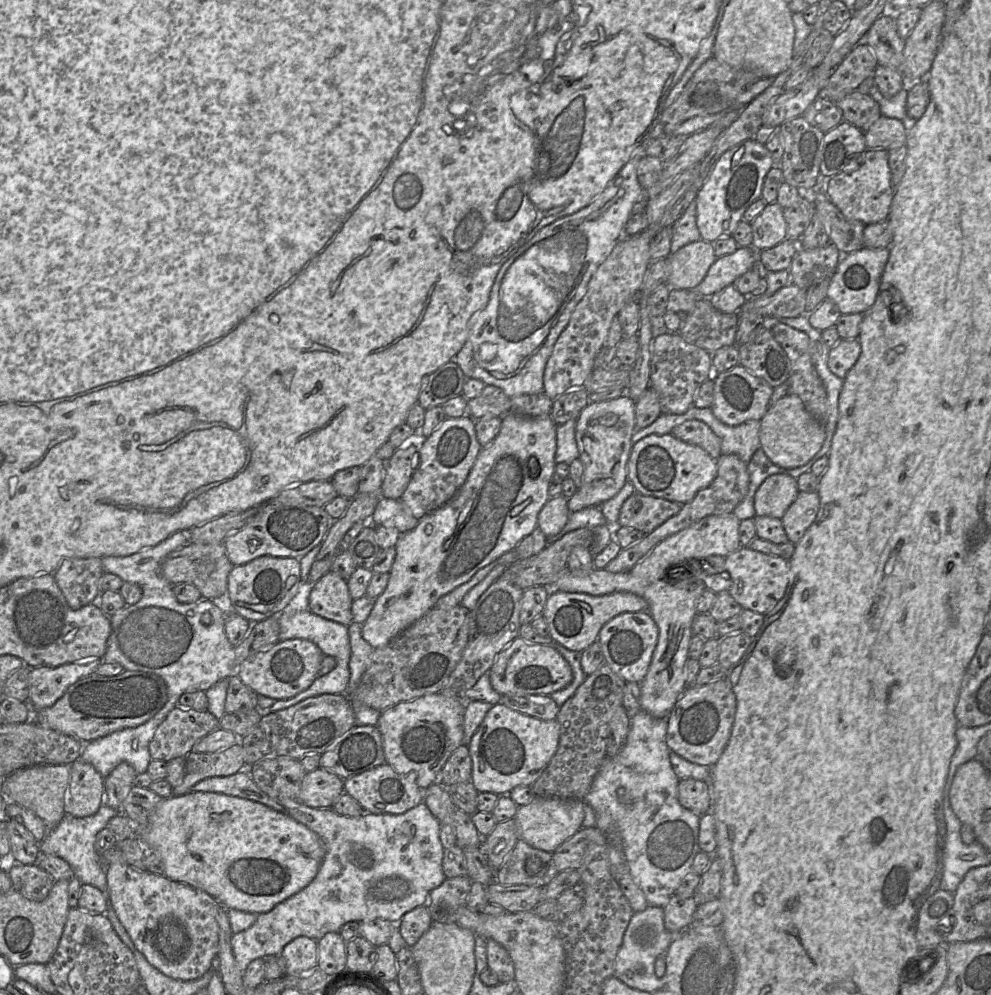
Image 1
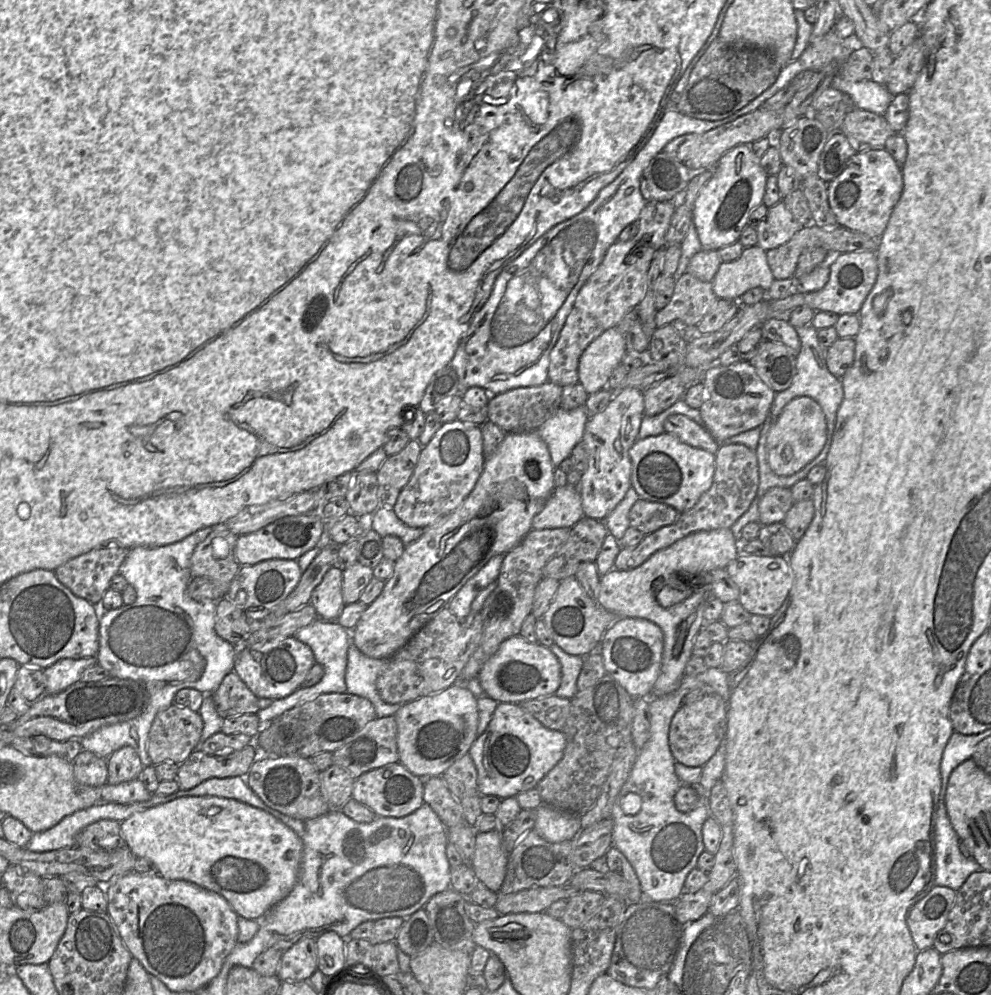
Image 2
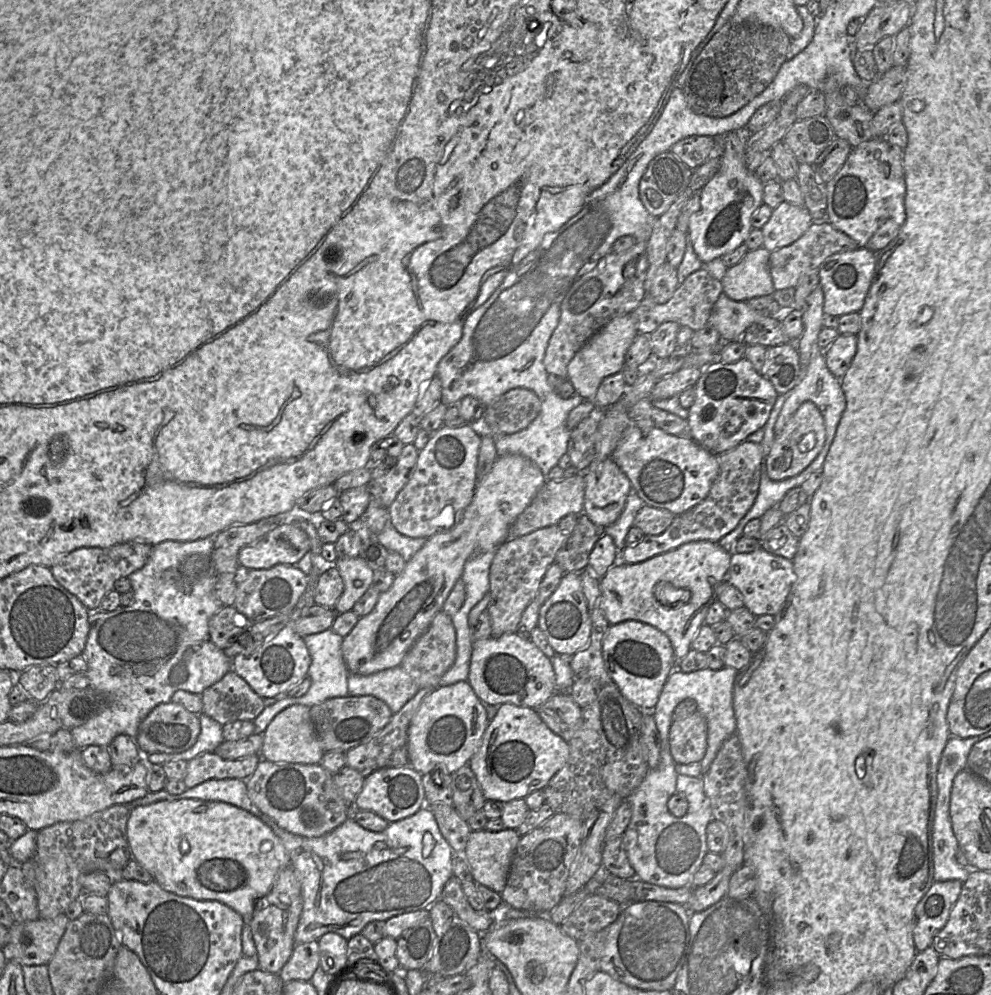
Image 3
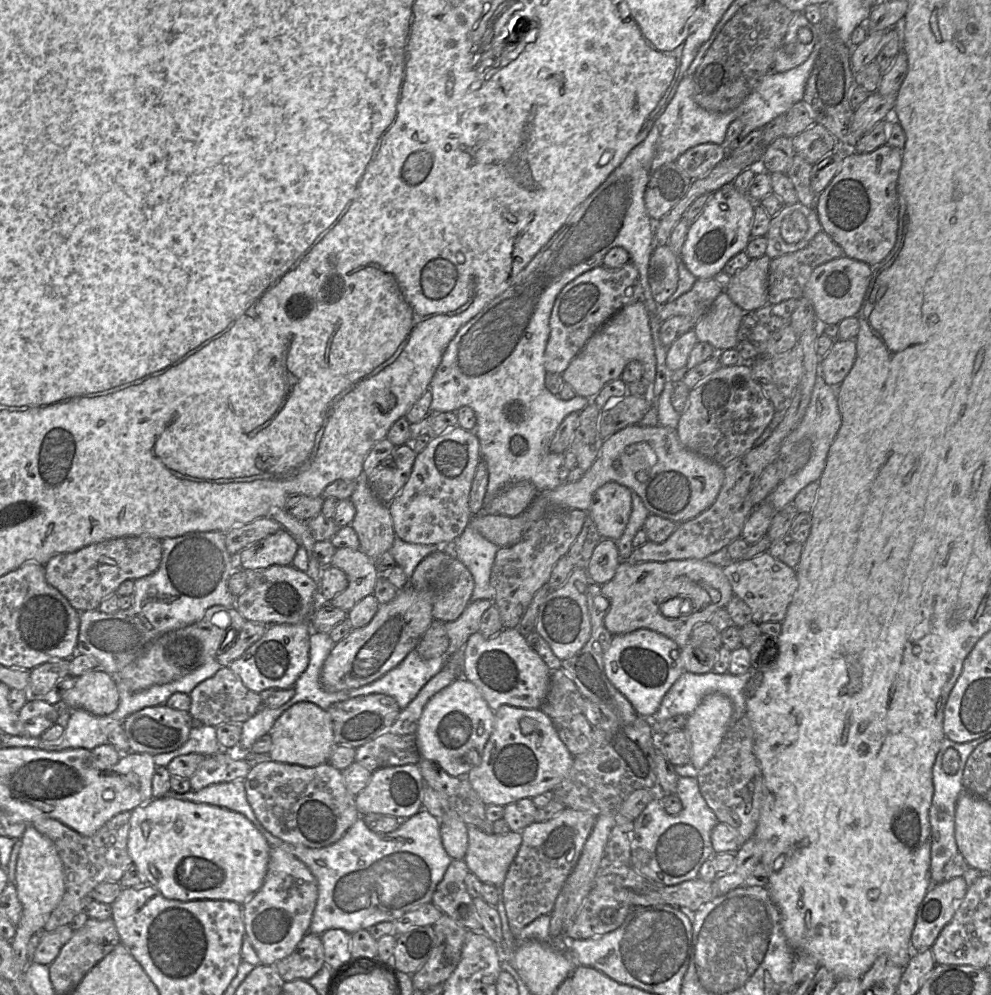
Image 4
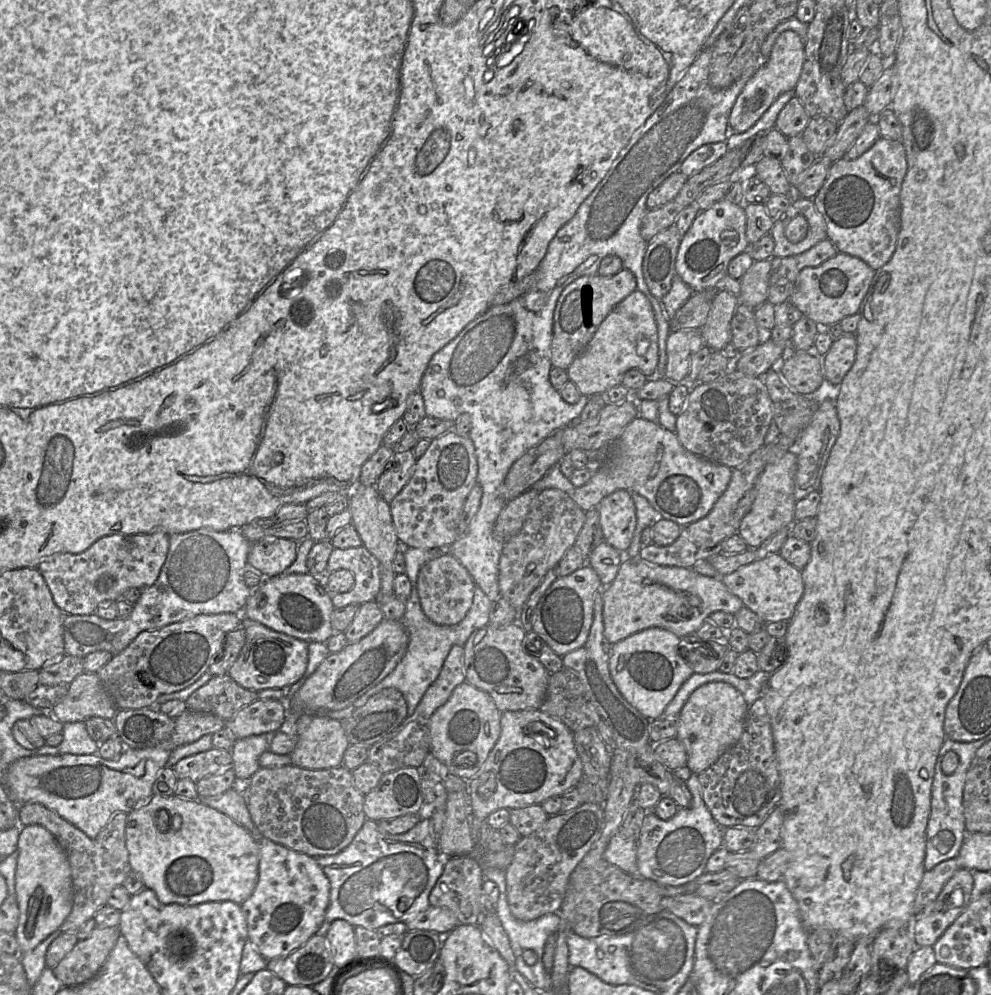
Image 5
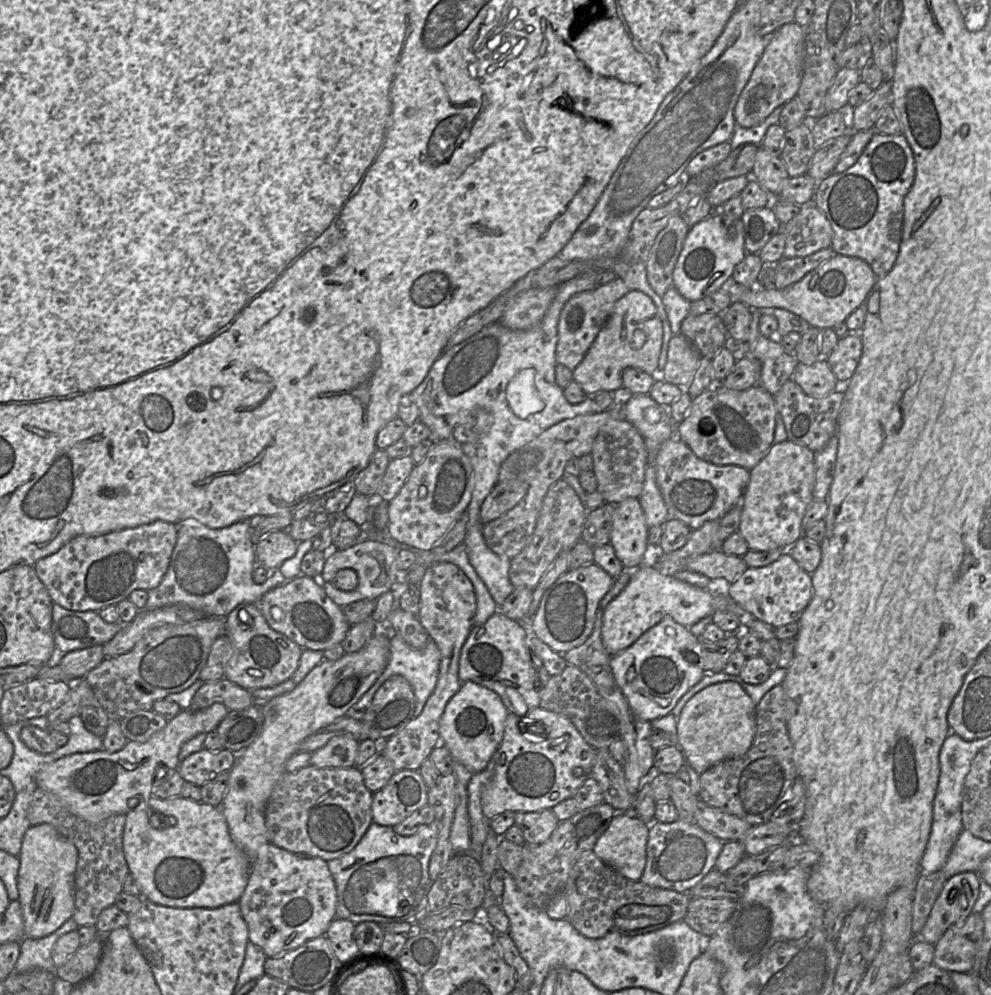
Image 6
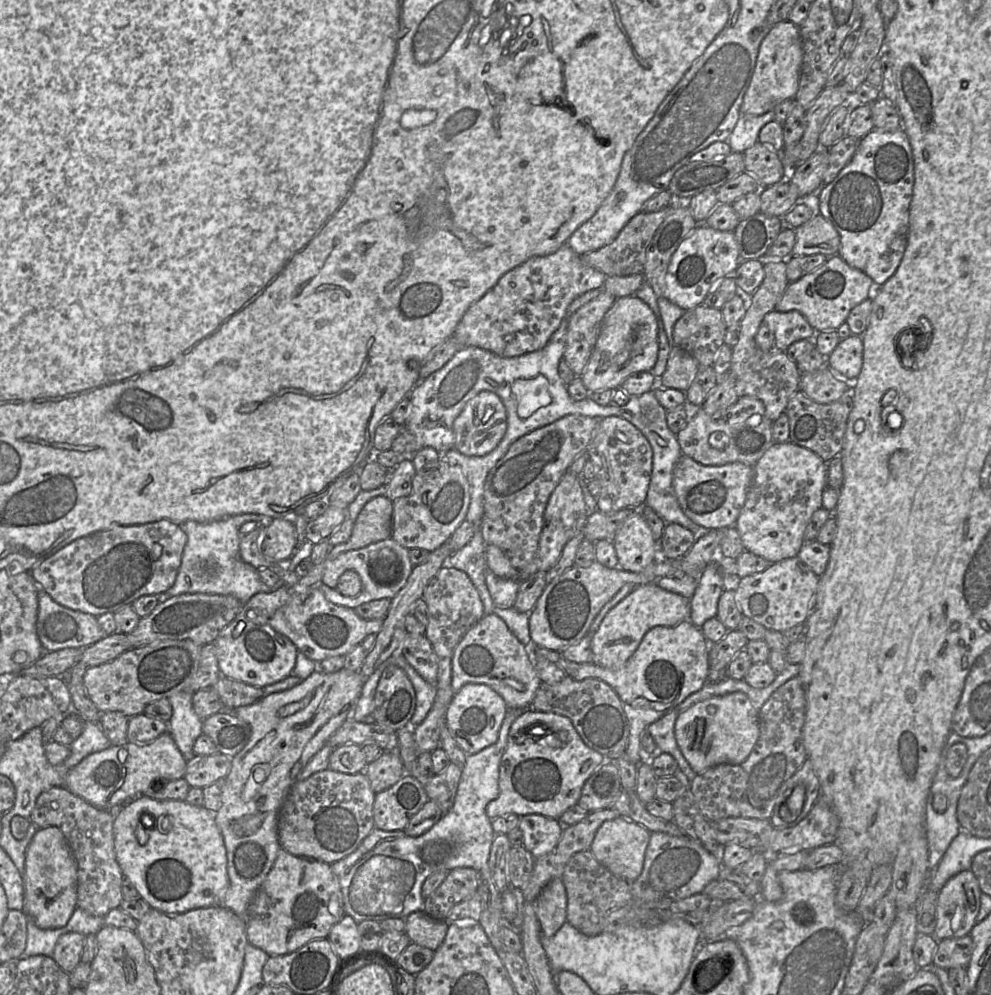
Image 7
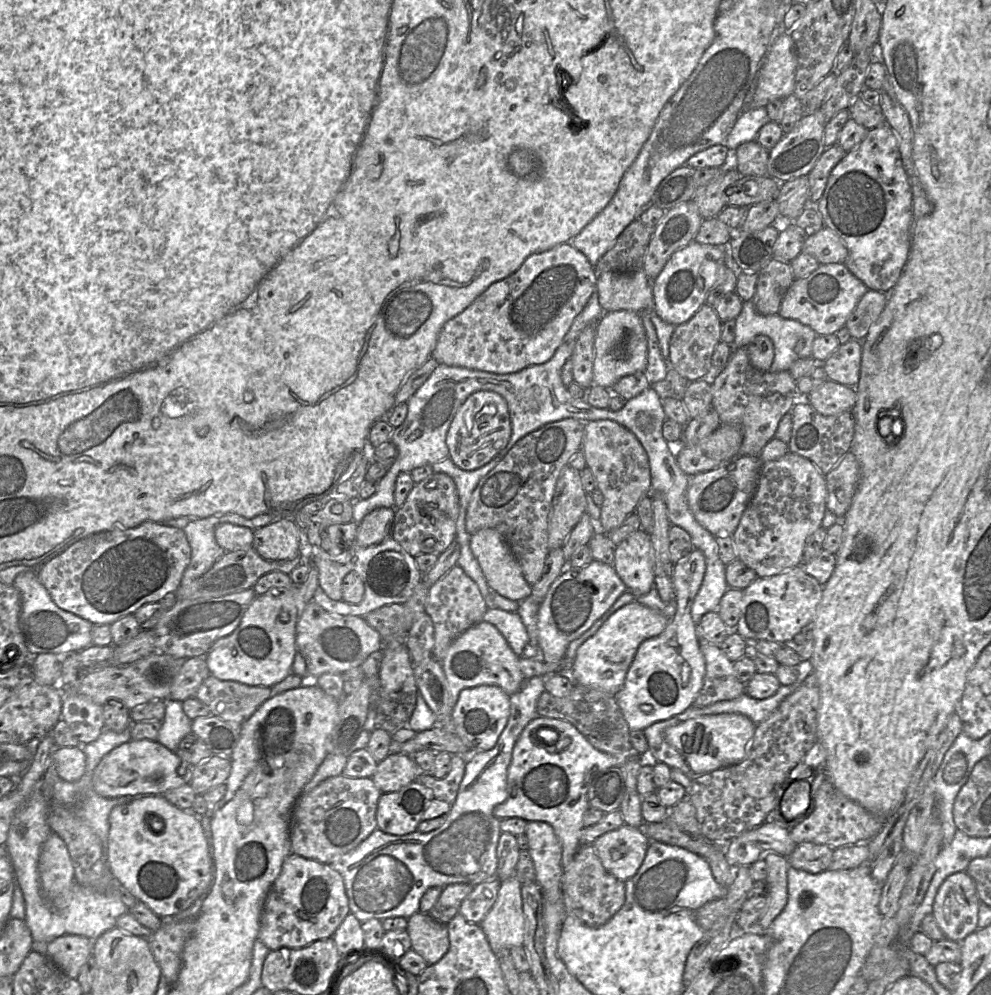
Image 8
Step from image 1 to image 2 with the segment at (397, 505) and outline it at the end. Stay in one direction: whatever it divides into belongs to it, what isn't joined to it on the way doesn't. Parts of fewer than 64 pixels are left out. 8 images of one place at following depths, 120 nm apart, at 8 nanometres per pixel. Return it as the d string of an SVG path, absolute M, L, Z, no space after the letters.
M381 506L369 517L369 528L377 532L381 537L396 536L404 545L415 542L423 535L422 528L407 526L396 516L393 509L386 509Z

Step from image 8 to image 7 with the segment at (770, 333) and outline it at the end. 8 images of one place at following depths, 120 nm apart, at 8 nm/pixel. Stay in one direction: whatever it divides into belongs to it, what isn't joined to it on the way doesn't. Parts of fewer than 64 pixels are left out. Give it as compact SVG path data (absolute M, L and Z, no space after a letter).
M773 310L765 315L762 324L767 325L773 331L774 347L783 352L786 352L795 341L813 340L817 333L805 317L796 310L789 312Z

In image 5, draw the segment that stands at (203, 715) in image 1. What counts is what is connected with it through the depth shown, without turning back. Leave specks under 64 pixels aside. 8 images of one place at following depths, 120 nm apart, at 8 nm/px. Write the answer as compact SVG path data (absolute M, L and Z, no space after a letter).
M158 707L118 710L114 717L118 736L126 748L148 748L167 740L175 721Z

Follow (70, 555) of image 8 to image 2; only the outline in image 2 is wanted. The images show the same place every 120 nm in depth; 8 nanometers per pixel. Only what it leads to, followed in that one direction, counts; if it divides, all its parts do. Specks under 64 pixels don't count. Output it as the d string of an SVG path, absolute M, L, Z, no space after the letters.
M120 546L95 548L69 560L54 573L58 581L76 597L99 606L129 550Z

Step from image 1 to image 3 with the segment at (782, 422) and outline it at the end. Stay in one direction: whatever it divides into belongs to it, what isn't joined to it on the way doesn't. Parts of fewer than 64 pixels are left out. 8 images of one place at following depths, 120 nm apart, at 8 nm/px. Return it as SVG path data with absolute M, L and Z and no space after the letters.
M811 401L803 402L788 420L780 434L776 434L770 452L765 459L765 469L773 481L794 477L807 468L817 457L825 443L824 419L818 407Z

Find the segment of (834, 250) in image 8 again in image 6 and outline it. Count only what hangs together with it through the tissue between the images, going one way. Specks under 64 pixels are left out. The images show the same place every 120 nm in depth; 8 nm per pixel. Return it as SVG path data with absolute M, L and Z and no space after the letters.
M806 202L799 213L780 227L785 236L785 258L809 256L832 245L833 229L824 213Z

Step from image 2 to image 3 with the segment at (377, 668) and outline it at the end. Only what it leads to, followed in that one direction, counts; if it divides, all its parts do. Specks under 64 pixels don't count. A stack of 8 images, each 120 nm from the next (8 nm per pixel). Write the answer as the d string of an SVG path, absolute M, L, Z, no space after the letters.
M400 666L370 675L349 673L348 696L371 695L384 701L392 713L398 712L419 690L412 677Z

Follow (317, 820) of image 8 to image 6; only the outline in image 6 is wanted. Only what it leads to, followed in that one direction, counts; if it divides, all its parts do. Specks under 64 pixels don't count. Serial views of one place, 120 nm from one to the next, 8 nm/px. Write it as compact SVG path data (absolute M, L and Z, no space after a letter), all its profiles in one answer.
M308 765L294 772L284 772L265 806L268 842L297 855L325 861L351 851L373 822L373 793L365 786L360 768Z

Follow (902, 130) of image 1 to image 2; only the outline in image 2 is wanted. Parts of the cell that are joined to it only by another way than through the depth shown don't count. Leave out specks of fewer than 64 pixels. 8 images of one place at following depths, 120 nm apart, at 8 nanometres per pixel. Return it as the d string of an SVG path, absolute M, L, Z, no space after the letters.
M852 108L845 116L840 131L848 138L856 152L883 148L886 141L895 134L884 116L860 108Z

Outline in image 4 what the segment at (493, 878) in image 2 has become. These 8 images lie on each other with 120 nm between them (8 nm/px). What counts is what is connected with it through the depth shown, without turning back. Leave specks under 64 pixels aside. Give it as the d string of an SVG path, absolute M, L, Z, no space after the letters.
M468 826L468 850L463 858L469 871L482 883L502 887L507 871L522 843L522 833L485 834Z

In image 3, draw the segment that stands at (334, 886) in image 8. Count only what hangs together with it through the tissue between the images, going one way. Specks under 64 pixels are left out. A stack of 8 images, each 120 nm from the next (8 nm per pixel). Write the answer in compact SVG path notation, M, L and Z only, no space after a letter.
M289 865L279 873L271 890L256 902L252 916L247 920L257 949L260 969L279 974L289 960L296 945L295 932L302 909L301 885L294 869Z

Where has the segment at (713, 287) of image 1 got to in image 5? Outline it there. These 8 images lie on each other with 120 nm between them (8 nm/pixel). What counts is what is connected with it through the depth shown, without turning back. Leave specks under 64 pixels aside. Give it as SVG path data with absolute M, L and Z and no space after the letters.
M771 258L754 261L747 272L739 279L739 303L756 309L767 301L771 270Z

